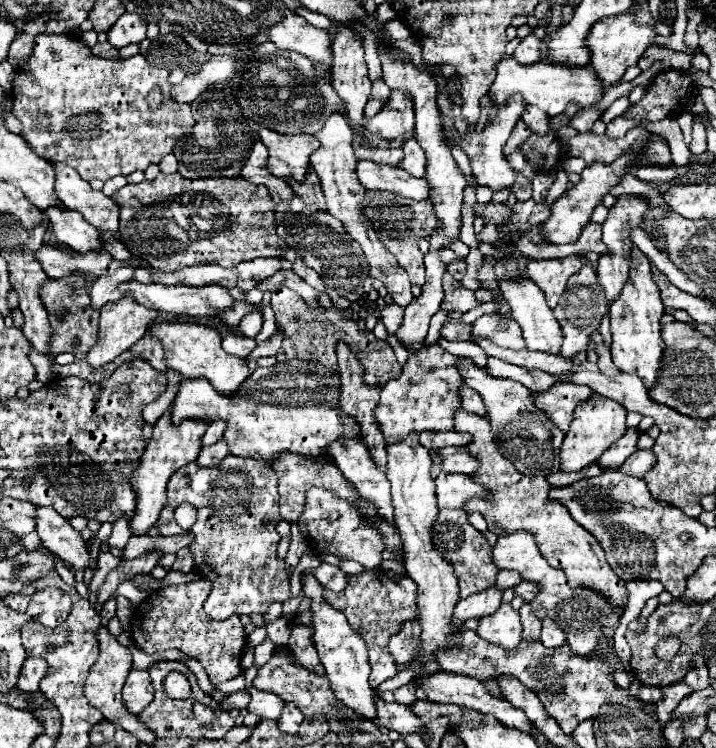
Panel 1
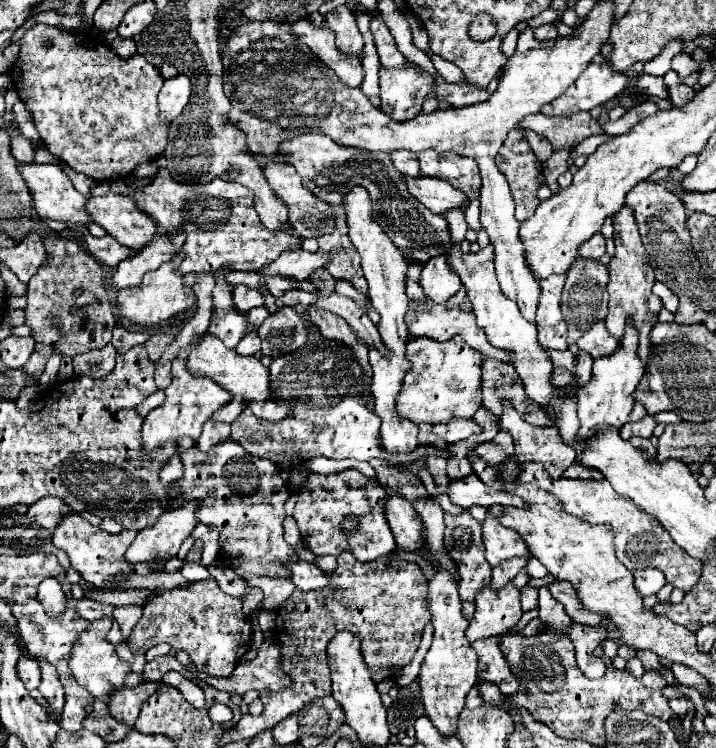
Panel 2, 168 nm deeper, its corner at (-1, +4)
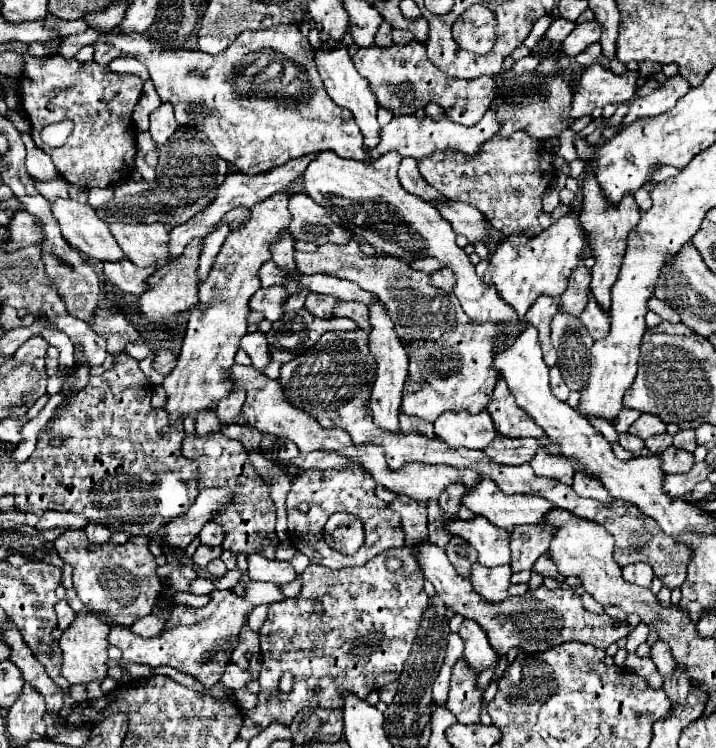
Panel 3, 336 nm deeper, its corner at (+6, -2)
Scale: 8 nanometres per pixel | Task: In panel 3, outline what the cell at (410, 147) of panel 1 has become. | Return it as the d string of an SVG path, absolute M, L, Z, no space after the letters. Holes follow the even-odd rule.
M514 132L508 138L492 136L476 156L464 156L454 150L432 154L430 158L418 160L418 170L444 198L476 206L496 230L508 236L522 230L534 234L542 230L538 214L542 210L542 194L554 178L554 166L552 156L544 152L544 144L524 132Z

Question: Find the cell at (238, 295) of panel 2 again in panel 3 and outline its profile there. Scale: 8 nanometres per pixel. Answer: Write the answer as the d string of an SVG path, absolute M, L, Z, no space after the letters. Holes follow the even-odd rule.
M270 286L270 288L260 288L256 294L250 298L250 310L252 312L262 312L266 320L274 322L276 318L282 316L282 302L288 298L284 286Z

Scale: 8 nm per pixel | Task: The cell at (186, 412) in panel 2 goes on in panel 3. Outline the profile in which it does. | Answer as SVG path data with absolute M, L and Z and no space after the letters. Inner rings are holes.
M280 190L280 194L274 194L272 198L268 198L268 202L260 202L252 208L252 214L248 218L248 222L244 226L240 226L238 230L234 230L232 234L228 234L220 254L216 256L216 262L208 274L208 280L200 286L198 290L198 298L200 302L194 306L194 310L190 312L190 320L188 320L188 328L186 328L186 336L178 354L178 362L174 366L174 370L164 378L162 388L166 392L166 404L164 410L168 412L170 422L178 422L184 418L196 418L196 414L200 414L200 410L208 410L212 402L218 402L222 398L228 396L228 390L232 390L232 386L228 386L228 368L234 364L234 356L238 352L238 344L240 338L248 332L248 300L250 296L260 288L260 280L258 280L258 270L260 266L270 260L270 242L274 242L278 238L278 234L282 230L288 230L288 222L290 222L290 212L288 212L288 190Z

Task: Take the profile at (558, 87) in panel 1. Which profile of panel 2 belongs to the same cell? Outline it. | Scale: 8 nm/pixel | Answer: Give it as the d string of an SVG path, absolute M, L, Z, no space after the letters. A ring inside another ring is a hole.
M597 54L585 68L583 76L579 76L563 96L547 104L541 112L547 116L569 116L581 110L591 110L623 94L627 86L629 76L625 72L615 72L609 62Z

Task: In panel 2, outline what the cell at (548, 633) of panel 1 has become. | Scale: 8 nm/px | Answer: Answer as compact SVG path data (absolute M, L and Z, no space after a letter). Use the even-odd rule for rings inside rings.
M547 586L539 588L539 618L547 630L559 630L567 634L567 624L571 624L571 618L567 616L563 604L559 604Z

